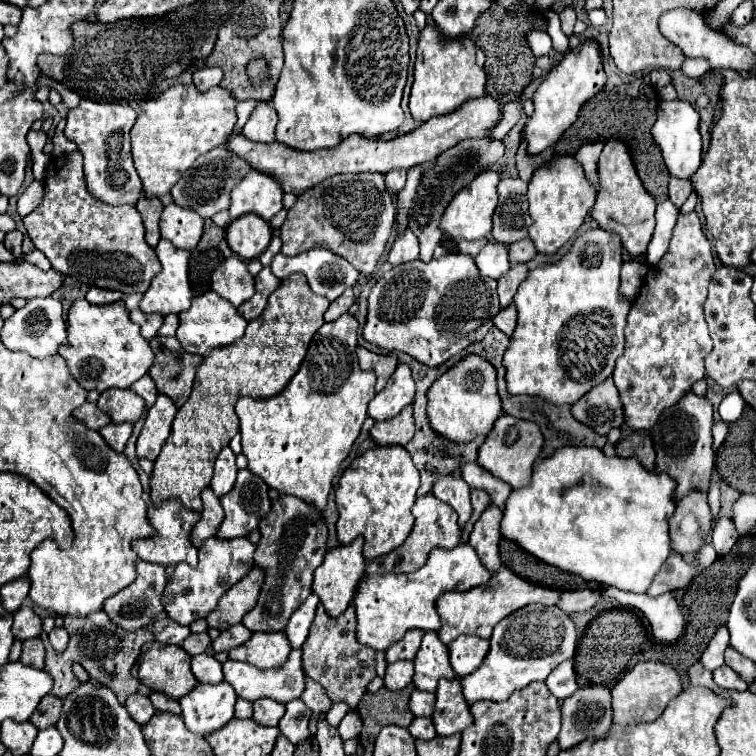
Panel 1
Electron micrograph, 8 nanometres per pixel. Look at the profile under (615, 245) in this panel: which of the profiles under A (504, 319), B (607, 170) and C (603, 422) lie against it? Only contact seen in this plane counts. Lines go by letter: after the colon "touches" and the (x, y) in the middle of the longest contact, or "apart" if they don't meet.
A: touches (516, 318)
B: touches (612, 231)
C: touches (590, 389)

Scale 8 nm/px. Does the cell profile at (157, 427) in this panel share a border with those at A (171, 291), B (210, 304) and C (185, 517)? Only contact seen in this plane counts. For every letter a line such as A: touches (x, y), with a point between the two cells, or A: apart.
A: apart
B: apart
C: apart

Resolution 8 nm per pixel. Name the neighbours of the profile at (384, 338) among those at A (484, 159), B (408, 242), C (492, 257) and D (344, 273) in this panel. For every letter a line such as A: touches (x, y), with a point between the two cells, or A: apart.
A: touches (425, 261)
B: touches (406, 262)
C: touches (481, 273)
D: apart

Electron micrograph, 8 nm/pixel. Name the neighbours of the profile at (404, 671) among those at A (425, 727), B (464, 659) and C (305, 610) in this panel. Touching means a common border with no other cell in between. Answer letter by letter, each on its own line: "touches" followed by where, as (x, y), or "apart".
A: apart
B: apart
C: apart

